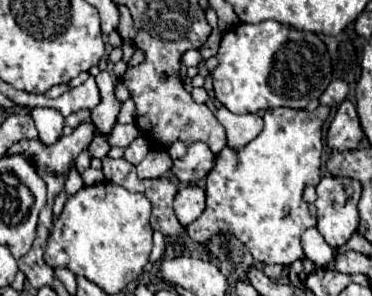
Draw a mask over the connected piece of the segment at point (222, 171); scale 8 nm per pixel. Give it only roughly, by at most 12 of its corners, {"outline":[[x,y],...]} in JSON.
{"outline":[[269,108],[225,146],[190,240],[235,234],[257,262],[303,260],[321,180],[313,112]]}

